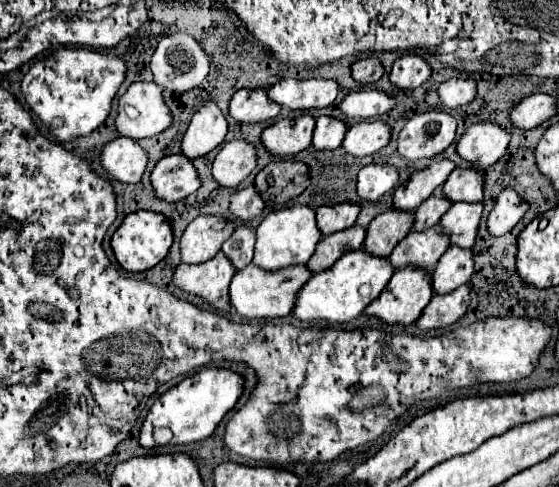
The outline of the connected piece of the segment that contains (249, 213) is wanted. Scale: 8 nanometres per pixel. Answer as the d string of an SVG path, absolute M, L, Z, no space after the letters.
M248 186L248 188L242 188L238 192L232 194L232 200L230 200L230 214L248 222L256 216L260 216L264 210L264 202L262 198L258 196L256 188L254 186Z

